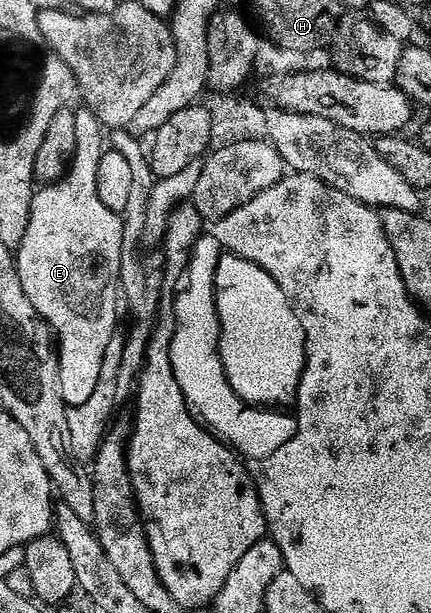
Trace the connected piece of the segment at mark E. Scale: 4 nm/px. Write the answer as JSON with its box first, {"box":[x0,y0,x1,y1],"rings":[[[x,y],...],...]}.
{"box":[17,108,123,407],"rings":[[[79,108],[75,110],[75,114],[75,156],[59,182],[46,185],[36,193],[31,205],[29,228],[17,251],[21,288],[25,288],[25,296],[29,296],[33,308],[51,327],[57,339],[61,396],[68,407],[86,404],[97,388],[97,380],[101,380],[105,348],[109,348],[109,340],[113,340],[117,333],[118,326],[115,325],[119,322],[119,306],[115,301],[120,301],[121,298],[119,273],[123,255],[122,217],[109,212],[109,208],[105,208],[105,204],[101,204],[97,196],[97,164],[105,153],[105,127],[92,110]]]}

